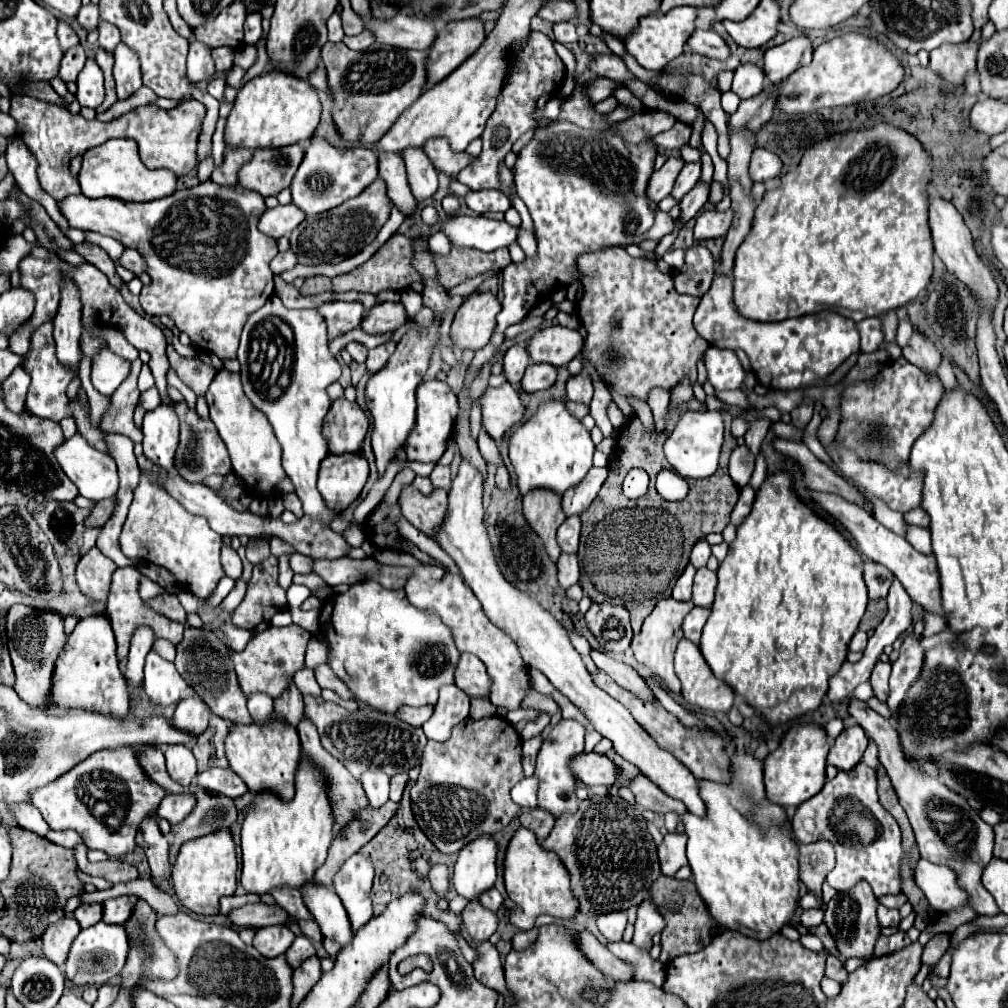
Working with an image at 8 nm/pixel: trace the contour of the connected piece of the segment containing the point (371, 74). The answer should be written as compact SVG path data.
M327 41L323 45L321 57L327 69L327 83L329 83L329 99L333 103L331 115L335 129L339 137L349 145L349 147L369 147L377 139L385 135L385 131L397 121L397 117L411 107L423 87L425 87L425 55L427 51L405 51L405 49L395 49L395 47L377 47L371 45L367 51L351 51L343 43L331 43Z

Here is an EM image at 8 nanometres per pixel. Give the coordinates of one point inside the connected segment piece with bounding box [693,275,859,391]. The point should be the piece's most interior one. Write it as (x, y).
(807, 350)

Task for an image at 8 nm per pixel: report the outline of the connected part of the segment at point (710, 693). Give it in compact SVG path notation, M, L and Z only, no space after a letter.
M681 639L675 651L675 673L683 685L683 701L691 709L727 713L733 705L733 691L707 667L699 647Z

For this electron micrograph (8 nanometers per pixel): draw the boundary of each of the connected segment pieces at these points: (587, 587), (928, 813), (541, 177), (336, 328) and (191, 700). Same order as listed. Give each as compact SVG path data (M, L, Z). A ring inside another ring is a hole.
M639 419L629 421L619 435L617 441L617 457L619 457L619 473L617 475L609 475L607 481L603 483L599 495L595 497L595 501L591 503L591 507L581 515L581 547L577 553L579 559L579 567L581 567L581 579L579 585L583 587L583 591L587 593L587 597L593 603L603 603L603 601L615 601L627 607L629 615L631 615L631 627L633 633L637 633L641 629L641 623L645 621L645 617L653 611L655 603L661 599L671 597L671 587L675 583L675 579L683 573L683 569L689 563L689 553L691 547L699 541L705 539L709 533L721 533L727 523L729 523L729 513L733 511L737 499L739 499L739 487L733 483L733 479L727 473L727 463L729 463L729 455L731 451L737 447L735 437L729 435L729 429L725 433L725 441L723 441L723 449L721 449L721 459L719 459L719 469L707 477L707 479L689 479L689 495L683 501L671 503L671 501L663 501L663 497L657 493L655 489L655 475L669 465L665 455L663 455L663 441L667 439L667 433L657 435L657 433L647 433L641 425ZM633 467L641 467L649 473L651 483L649 483L649 491L643 499L627 499L621 493L621 483L627 475L629 469Z
M851 697L849 713L865 729L865 733L877 743L879 761L887 769L887 775L899 795L899 803L911 821L921 857L929 859L931 863L939 863L939 865L945 863L951 869L955 869L959 875L959 885L971 897L971 907L979 915L997 915L999 909L995 905L993 895L981 885L981 873L993 857L993 837L995 837L993 827L987 825L961 795L949 791L943 783L937 781L937 777L921 773L917 765L905 759L899 745L899 735L895 727L891 727L891 721L887 717L881 717L879 713L869 709L865 701L859 701L855 697Z
M577 83L575 91L563 101L561 115L545 131L535 131L535 139L519 153L513 177L519 197L525 201L537 237L537 257L525 259L523 263L511 263L503 269L503 309L497 315L497 327L493 339L475 353L463 391L459 393L459 403L463 403L455 441L461 455L467 455L485 475L485 461L479 455L477 443L471 437L469 425L469 401L465 391L469 391L471 381L481 365L493 357L495 349L505 339L505 329L513 323L525 319L525 315L543 299L549 297L557 287L563 287L569 279L577 279L575 259L581 253L599 251L605 247L625 247L637 245L645 239L661 241L665 235L673 233L673 219L659 211L655 203L649 203L645 189L653 173L657 151L651 139L639 145L629 145L617 137L605 123L603 115L593 111L593 103L581 91Z
M329 301L317 307L317 311L327 321L327 335L329 341L333 341L339 335L345 335L347 331L361 325L363 319L363 305L361 303L345 303L345 301Z
M193 693L193 695L189 695L177 703L173 723L181 731L201 735L207 729L209 715L211 715L211 711L209 711L207 703L199 695Z

